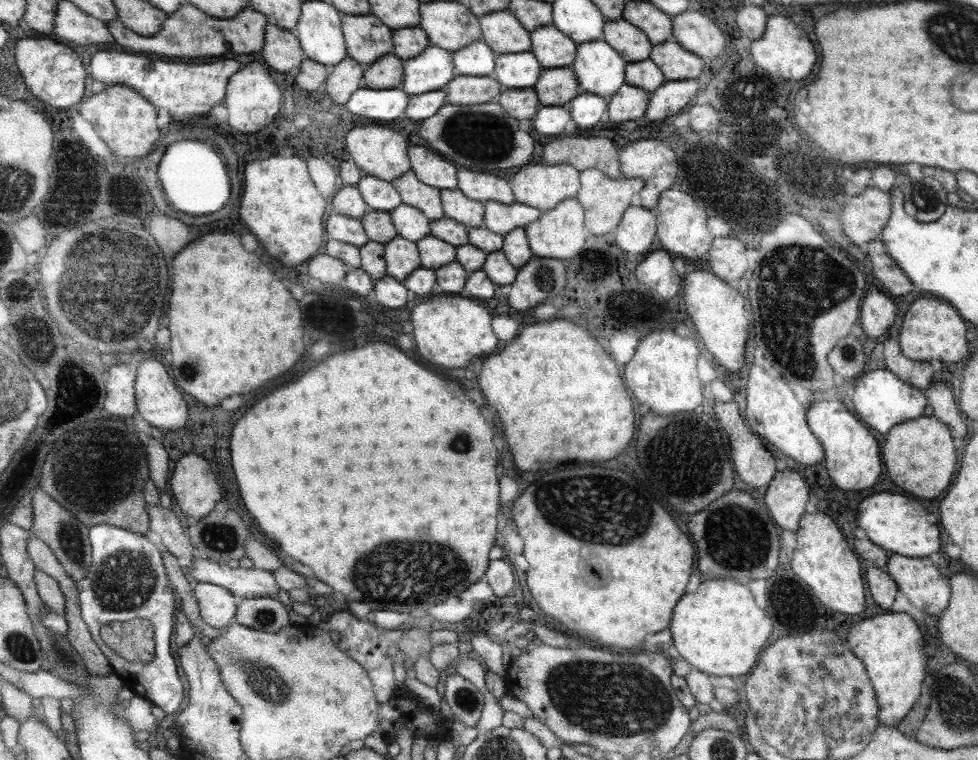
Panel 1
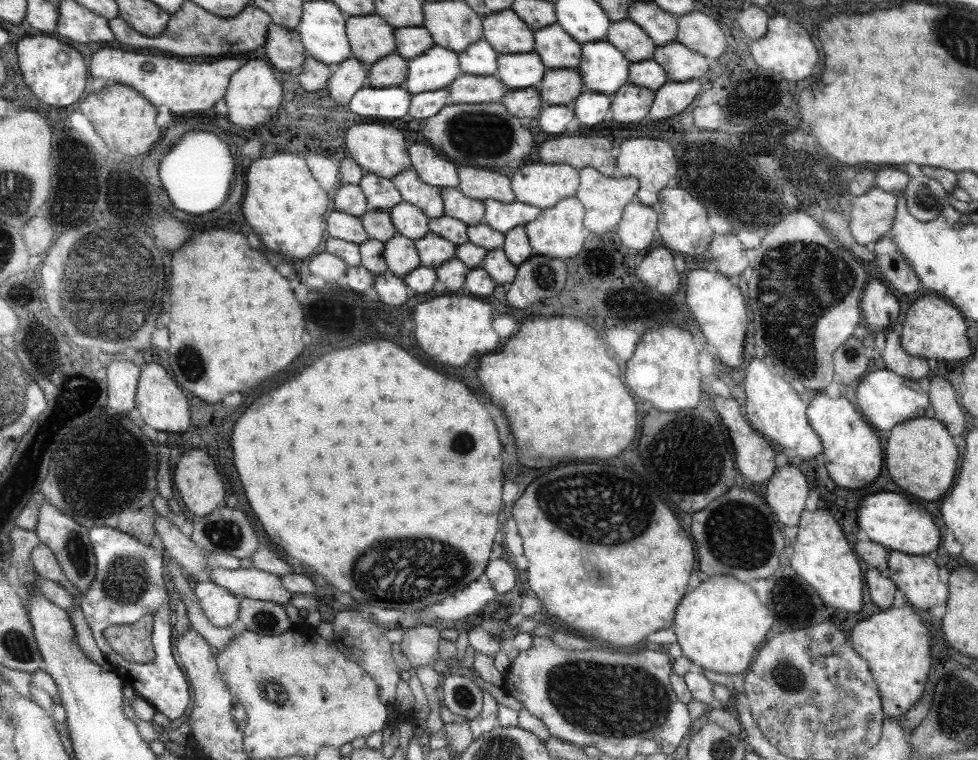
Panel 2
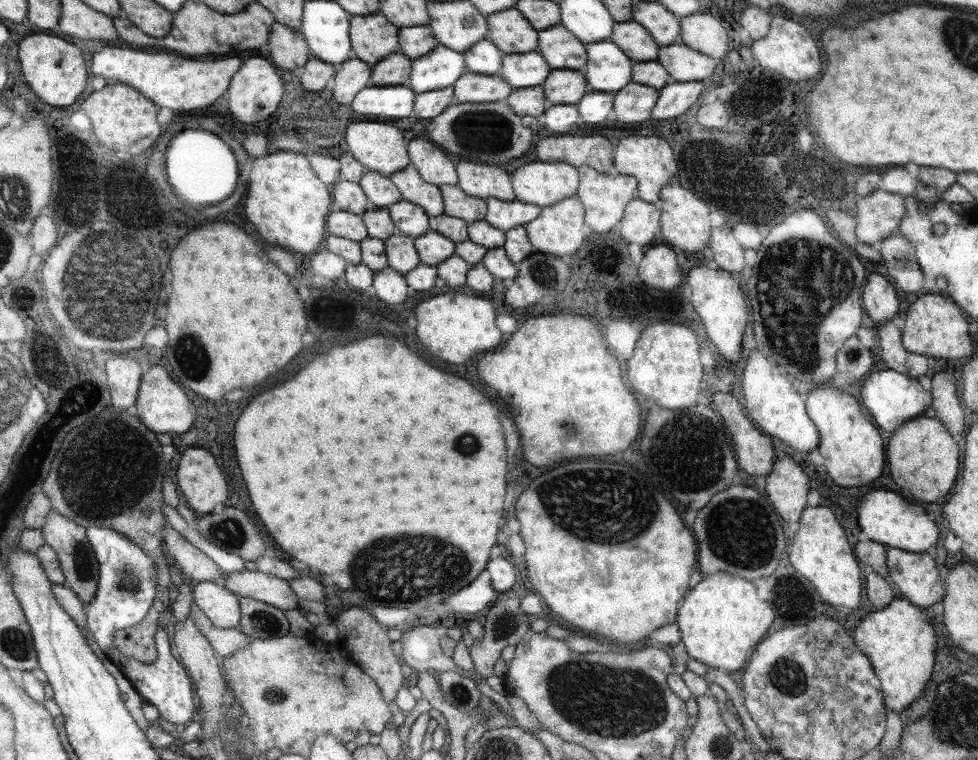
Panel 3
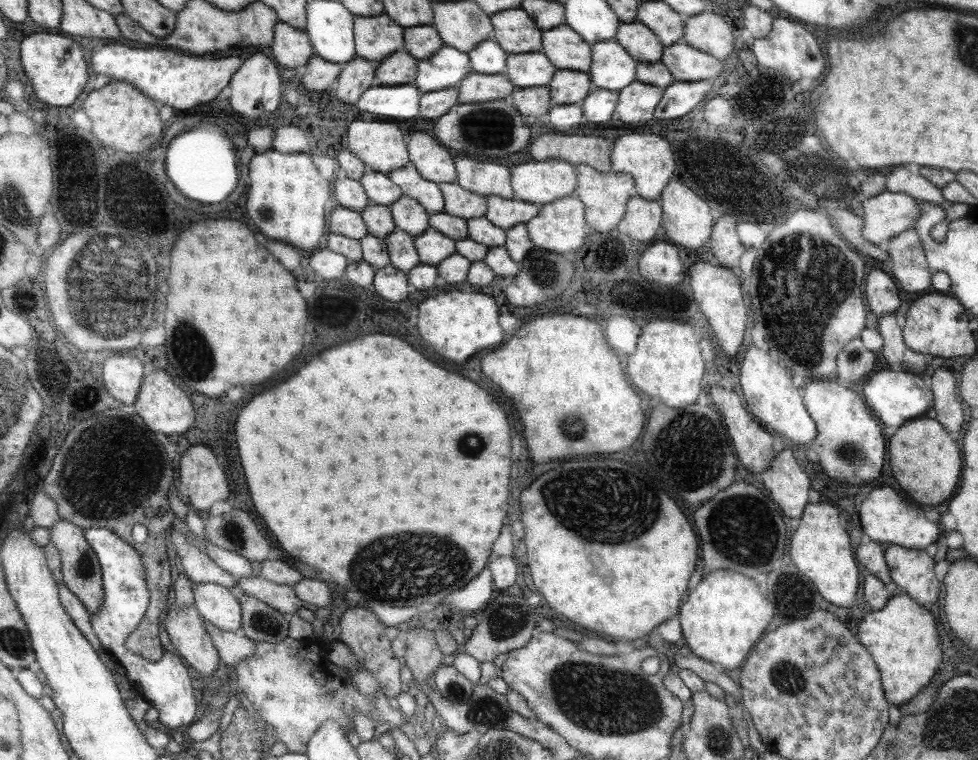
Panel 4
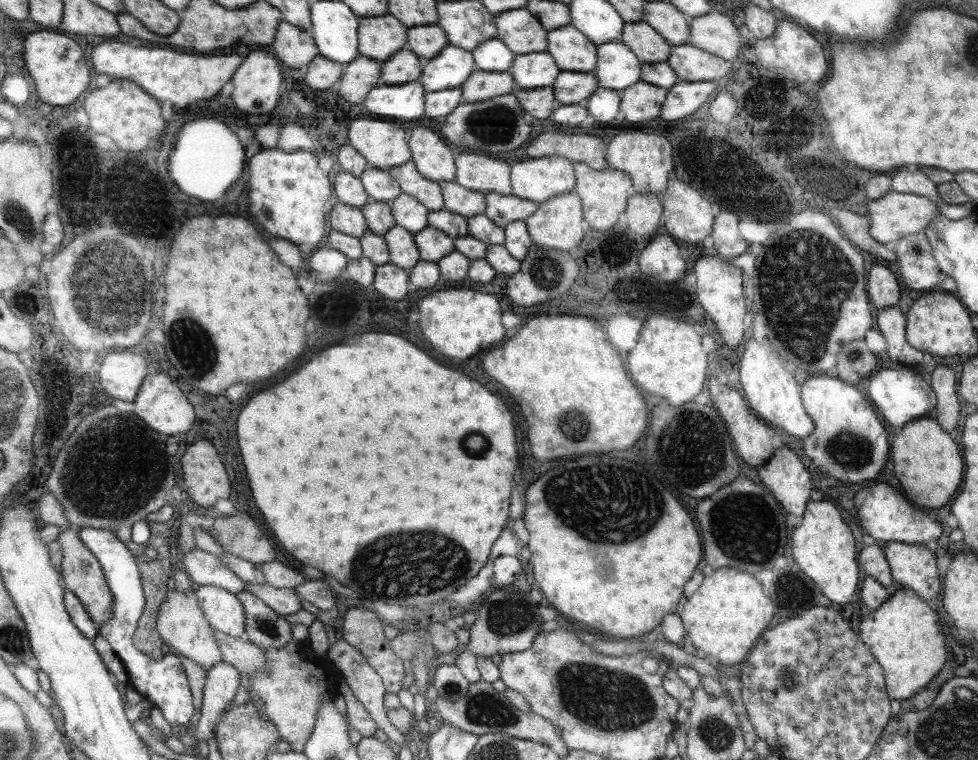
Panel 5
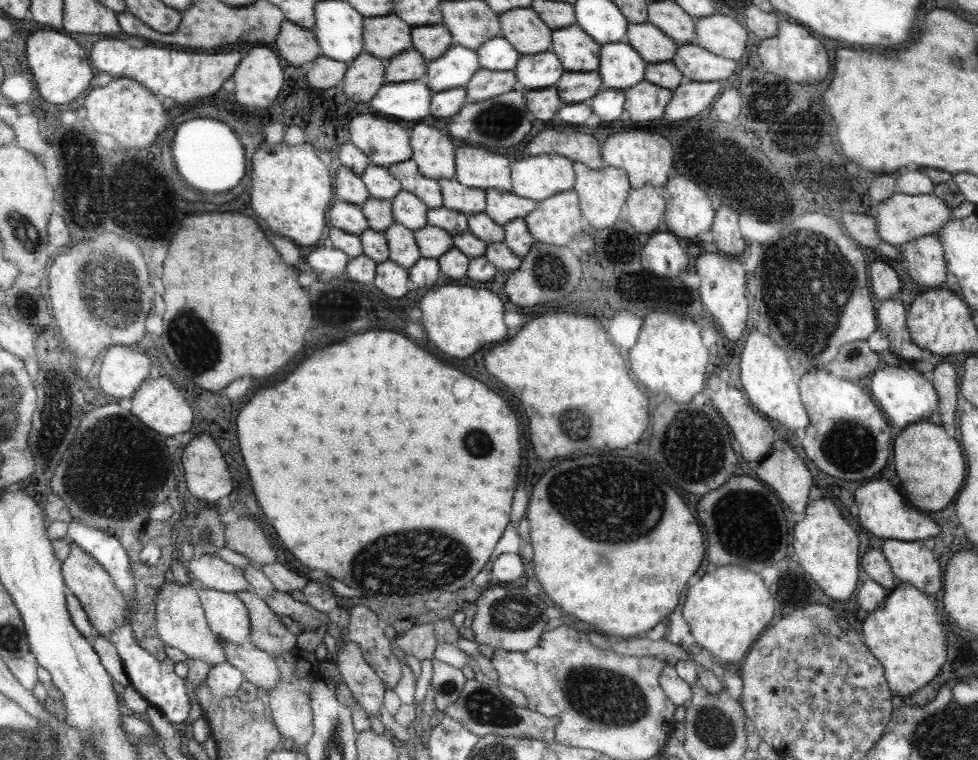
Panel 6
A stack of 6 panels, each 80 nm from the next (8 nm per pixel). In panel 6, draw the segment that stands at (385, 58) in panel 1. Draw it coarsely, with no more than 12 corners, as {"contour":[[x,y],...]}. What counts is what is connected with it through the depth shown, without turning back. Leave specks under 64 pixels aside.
{"contour":[[409,48],[389,59],[388,83],[422,80],[427,60]]}

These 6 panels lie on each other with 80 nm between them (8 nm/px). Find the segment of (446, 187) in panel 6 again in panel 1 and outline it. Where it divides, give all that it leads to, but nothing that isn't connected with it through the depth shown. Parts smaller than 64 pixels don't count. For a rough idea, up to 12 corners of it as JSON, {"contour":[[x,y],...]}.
{"contour":[[458,188],[440,189],[445,217],[467,230],[481,226],[485,205]]}

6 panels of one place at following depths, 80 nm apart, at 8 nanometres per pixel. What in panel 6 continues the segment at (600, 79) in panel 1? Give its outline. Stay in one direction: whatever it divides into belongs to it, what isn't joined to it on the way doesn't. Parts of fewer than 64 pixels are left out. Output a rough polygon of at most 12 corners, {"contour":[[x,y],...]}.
{"contour":[[631,45],[601,46],[601,89],[625,90],[645,78]]}

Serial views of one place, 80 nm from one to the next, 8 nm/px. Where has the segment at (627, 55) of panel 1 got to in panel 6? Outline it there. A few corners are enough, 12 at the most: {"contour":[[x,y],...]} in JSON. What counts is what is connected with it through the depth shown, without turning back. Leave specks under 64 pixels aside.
{"contour":[[629,23],[626,43],[647,64],[671,61],[679,47],[649,23]]}

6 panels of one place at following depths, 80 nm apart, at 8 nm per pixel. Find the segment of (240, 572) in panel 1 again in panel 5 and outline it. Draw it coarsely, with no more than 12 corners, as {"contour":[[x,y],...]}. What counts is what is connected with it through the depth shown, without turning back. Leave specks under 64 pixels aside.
{"contour":[[246,583],[245,591],[279,617],[299,612],[293,588]]}

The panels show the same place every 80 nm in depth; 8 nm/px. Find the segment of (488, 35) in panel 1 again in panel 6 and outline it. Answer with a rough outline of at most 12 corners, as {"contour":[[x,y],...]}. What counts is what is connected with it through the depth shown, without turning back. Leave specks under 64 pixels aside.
{"contour":[[531,7],[500,13],[521,55],[547,52],[553,30]]}

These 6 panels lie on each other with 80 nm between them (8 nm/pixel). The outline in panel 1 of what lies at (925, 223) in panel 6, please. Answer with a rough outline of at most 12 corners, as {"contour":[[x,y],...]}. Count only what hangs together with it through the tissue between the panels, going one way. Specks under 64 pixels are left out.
{"contour":[[873,186],[850,200],[840,221],[856,245],[882,234],[890,194]]}

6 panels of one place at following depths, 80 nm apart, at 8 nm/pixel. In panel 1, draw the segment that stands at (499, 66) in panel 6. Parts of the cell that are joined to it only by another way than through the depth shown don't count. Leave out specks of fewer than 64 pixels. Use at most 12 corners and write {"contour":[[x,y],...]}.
{"contour":[[479,40],[453,52],[459,75],[489,77],[496,54]]}

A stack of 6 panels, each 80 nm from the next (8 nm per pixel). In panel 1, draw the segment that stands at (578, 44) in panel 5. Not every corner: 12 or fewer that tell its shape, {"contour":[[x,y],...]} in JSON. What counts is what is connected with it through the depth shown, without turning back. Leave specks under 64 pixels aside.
{"contour":[[553,24],[530,31],[542,68],[571,67],[578,45]]}

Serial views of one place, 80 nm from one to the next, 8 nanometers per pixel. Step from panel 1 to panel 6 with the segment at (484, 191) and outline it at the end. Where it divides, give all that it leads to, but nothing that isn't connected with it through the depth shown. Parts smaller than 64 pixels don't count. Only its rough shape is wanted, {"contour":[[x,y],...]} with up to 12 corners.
{"contour":[[477,146],[455,152],[454,180],[510,193],[509,160]]}

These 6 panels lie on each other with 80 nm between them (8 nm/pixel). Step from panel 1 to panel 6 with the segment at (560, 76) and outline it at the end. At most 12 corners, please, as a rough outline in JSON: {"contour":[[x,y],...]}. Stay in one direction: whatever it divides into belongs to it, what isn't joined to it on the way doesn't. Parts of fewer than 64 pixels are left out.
{"contour":[[597,71],[567,72],[555,88],[565,104],[591,99],[601,90]]}

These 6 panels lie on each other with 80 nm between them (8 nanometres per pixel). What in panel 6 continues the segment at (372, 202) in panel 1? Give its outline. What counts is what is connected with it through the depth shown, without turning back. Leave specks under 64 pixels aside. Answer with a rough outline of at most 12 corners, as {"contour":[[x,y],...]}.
{"contour":[[386,167],[359,176],[368,197],[391,200],[402,188]]}

